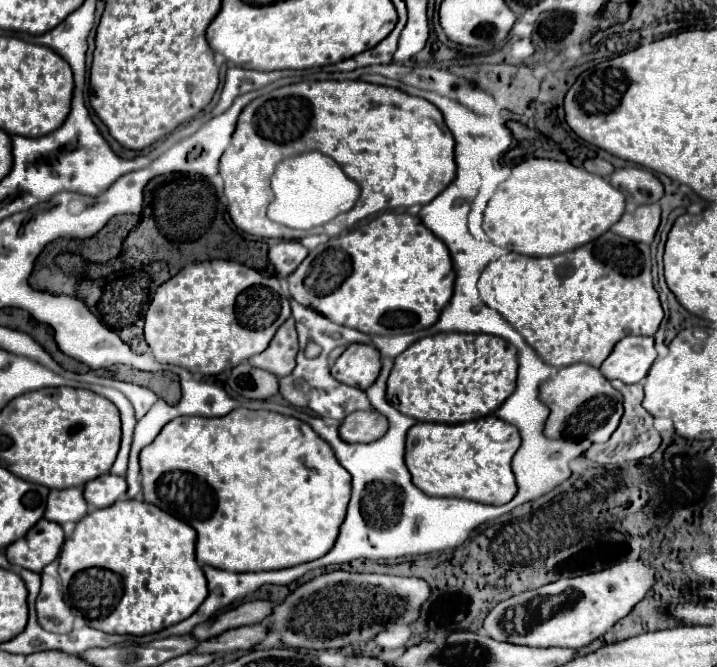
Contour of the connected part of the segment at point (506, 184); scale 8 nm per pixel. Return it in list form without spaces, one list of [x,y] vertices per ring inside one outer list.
[[[528,158],[512,168],[512,176],[504,180],[490,198],[484,212],[484,232],[488,238],[512,252],[528,256],[552,256],[566,250],[574,250],[596,236],[602,236],[624,214],[626,198],[620,190],[612,188],[606,178],[572,166],[570,162],[558,162],[548,158]]]

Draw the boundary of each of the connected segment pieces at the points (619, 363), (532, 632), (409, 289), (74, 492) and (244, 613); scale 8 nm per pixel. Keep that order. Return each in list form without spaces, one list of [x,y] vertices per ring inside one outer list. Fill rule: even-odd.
[[[626,336],[614,346],[614,352],[602,362],[600,370],[608,380],[618,378],[624,384],[636,384],[646,376],[656,356],[654,338]]]
[[[622,560],[604,572],[590,572],[576,578],[556,580],[536,590],[522,592],[500,602],[484,620],[486,632],[500,642],[524,646],[562,646],[578,651],[606,634],[618,620],[650,592],[656,570],[644,560]]]
[[[386,212],[346,236],[336,236],[326,244],[320,244],[286,280],[290,284],[292,298],[296,298],[302,306],[314,308],[336,324],[356,328],[364,334],[404,334],[428,328],[438,320],[442,308],[452,296],[456,272],[446,244],[436,238],[434,232],[428,230],[418,216],[410,216],[406,212]],[[334,260],[342,262],[342,268],[336,266],[336,270],[330,270],[330,262]]]
[[[82,488],[50,490],[44,518],[58,522],[58,524],[64,524],[64,522],[78,522],[86,514],[88,514],[88,504],[84,500]]]
[[[252,600],[246,604],[240,604],[238,608],[232,608],[204,624],[198,624],[190,636],[196,636],[196,640],[208,640],[214,638],[226,630],[232,628],[240,628],[240,626],[248,626],[248,624],[258,624],[262,622],[270,612],[272,612],[272,602],[264,602],[264,600]]]

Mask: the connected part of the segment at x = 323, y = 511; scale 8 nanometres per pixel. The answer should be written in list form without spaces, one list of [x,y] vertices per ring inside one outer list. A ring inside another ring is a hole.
[[[234,408],[228,416],[220,418],[200,418],[200,416],[182,416],[172,422],[168,422],[162,432],[156,436],[152,444],[148,444],[140,452],[140,466],[142,466],[142,490],[144,490],[144,500],[162,508],[164,512],[176,516],[178,520],[190,524],[196,534],[198,534],[198,544],[196,544],[196,560],[201,567],[213,566],[214,568],[224,568],[230,572],[258,572],[258,570],[280,570],[280,568],[290,568],[298,566],[302,562],[316,560],[332,550],[336,544],[340,526],[346,518],[346,506],[350,500],[350,474],[336,462],[336,454],[328,446],[326,440],[316,436],[308,424],[300,422],[298,418],[284,416],[278,412],[268,412],[268,410],[248,410],[248,408]]]

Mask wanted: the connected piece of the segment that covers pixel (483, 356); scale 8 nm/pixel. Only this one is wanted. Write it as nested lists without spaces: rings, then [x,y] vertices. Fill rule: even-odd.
[[[440,332],[426,336],[406,348],[394,358],[394,368],[388,378],[388,402],[406,416],[420,422],[468,422],[496,412],[504,400],[516,390],[518,356],[516,348],[504,338],[490,334],[460,334],[460,332]]]

